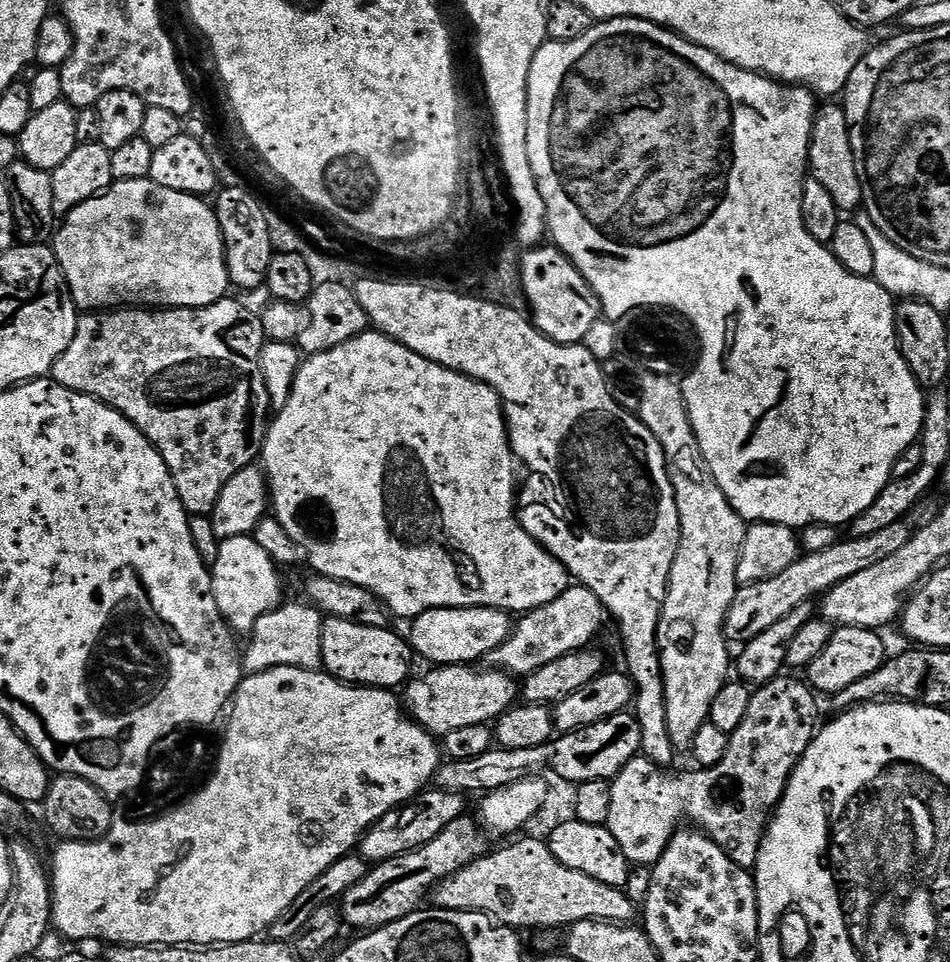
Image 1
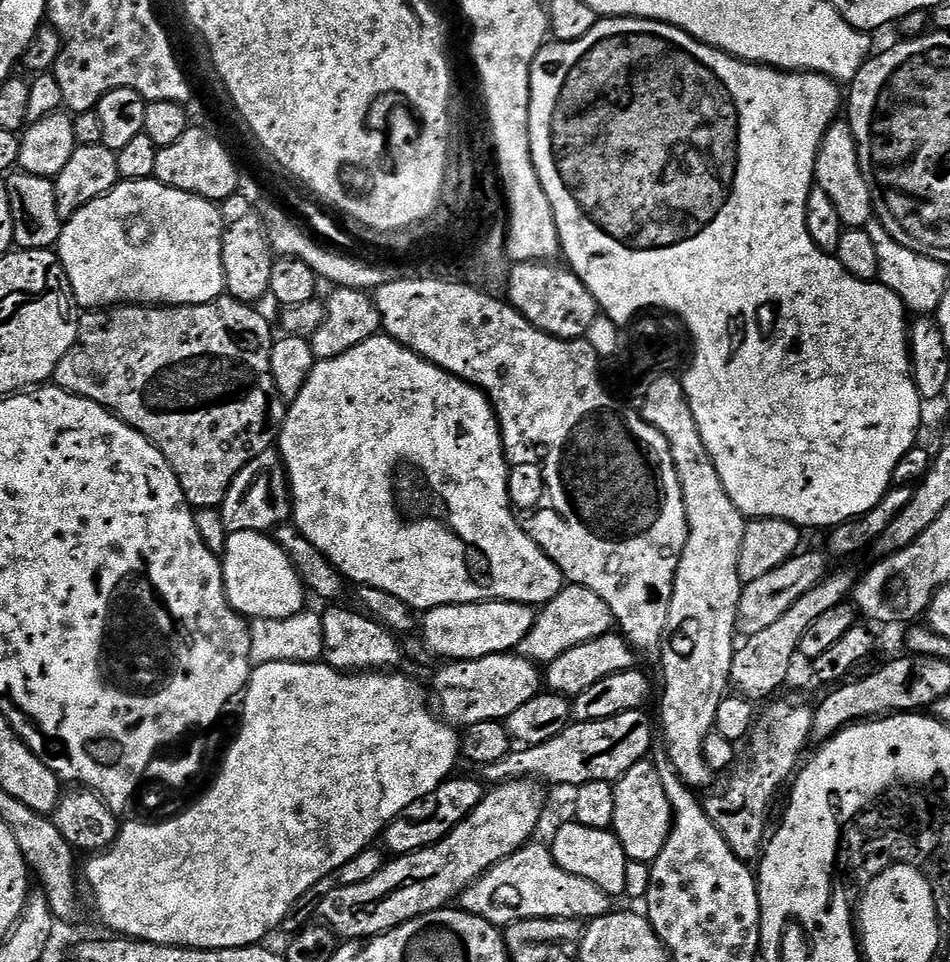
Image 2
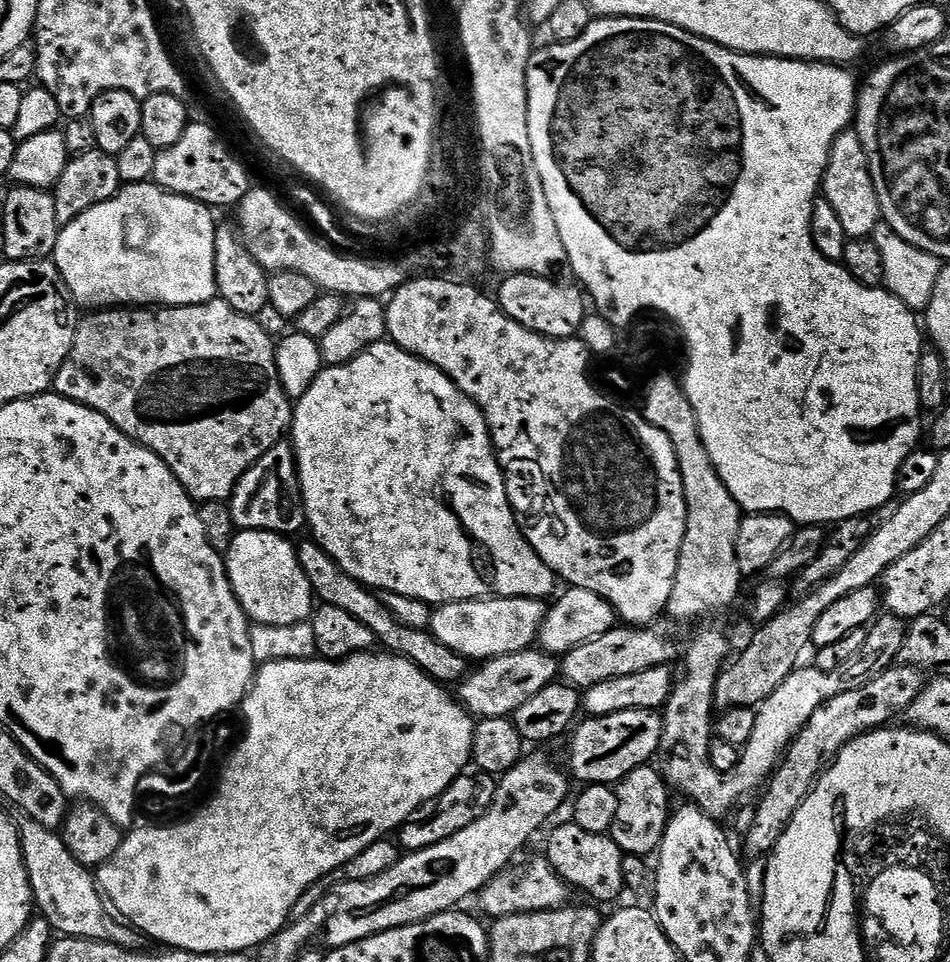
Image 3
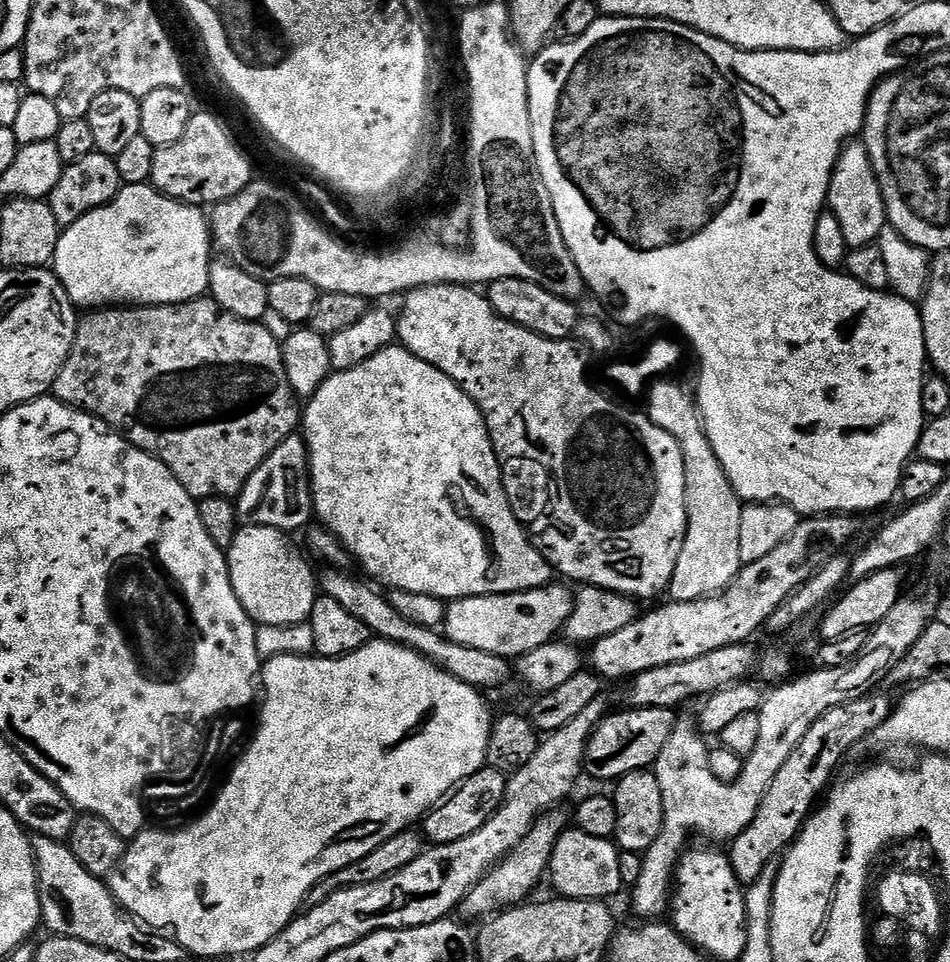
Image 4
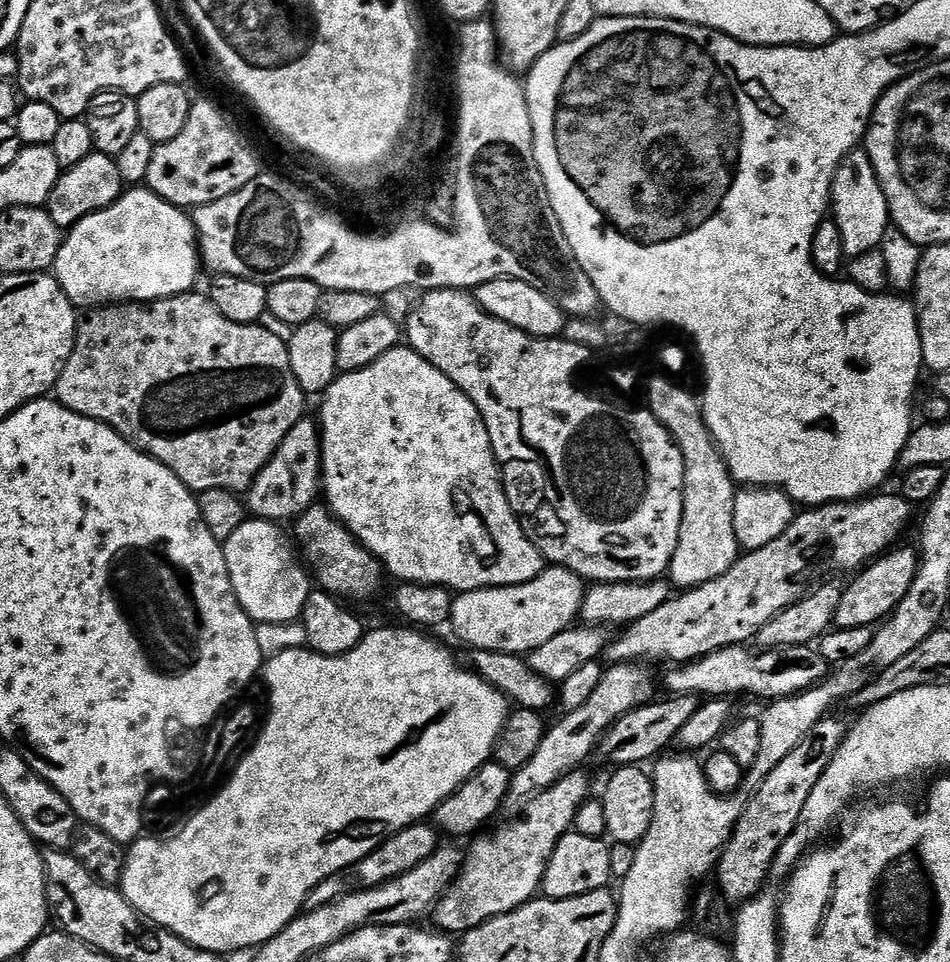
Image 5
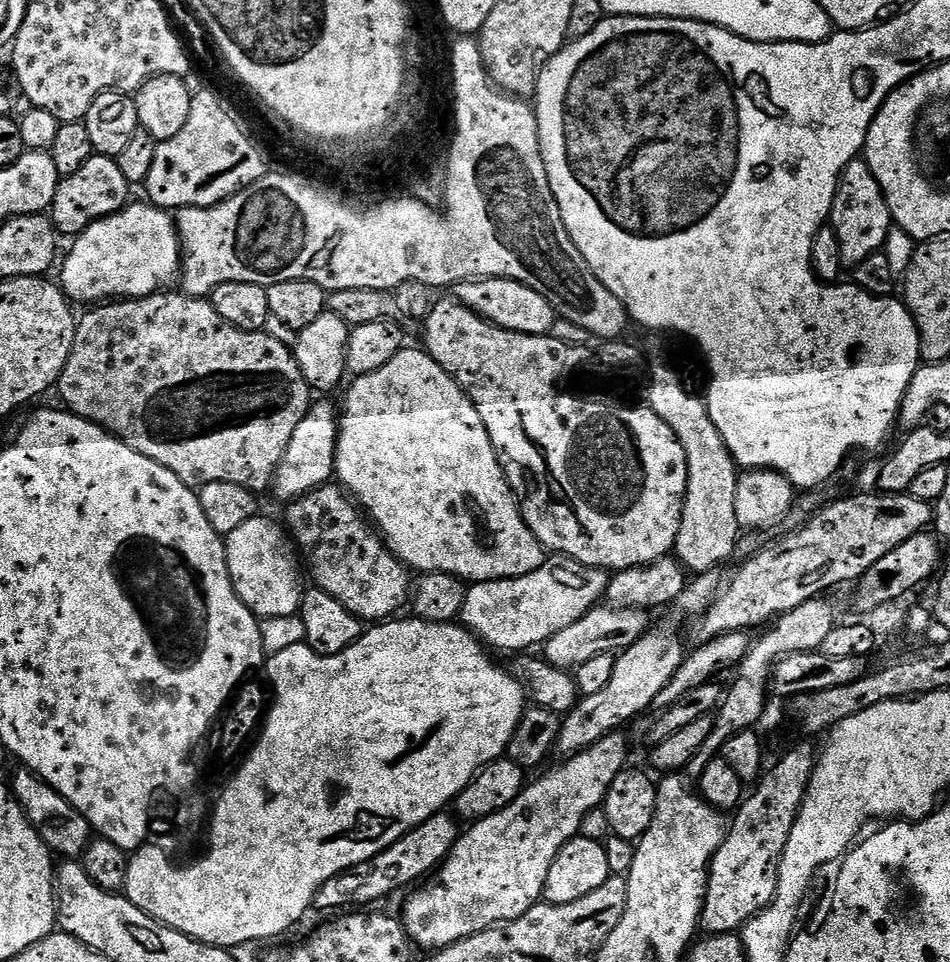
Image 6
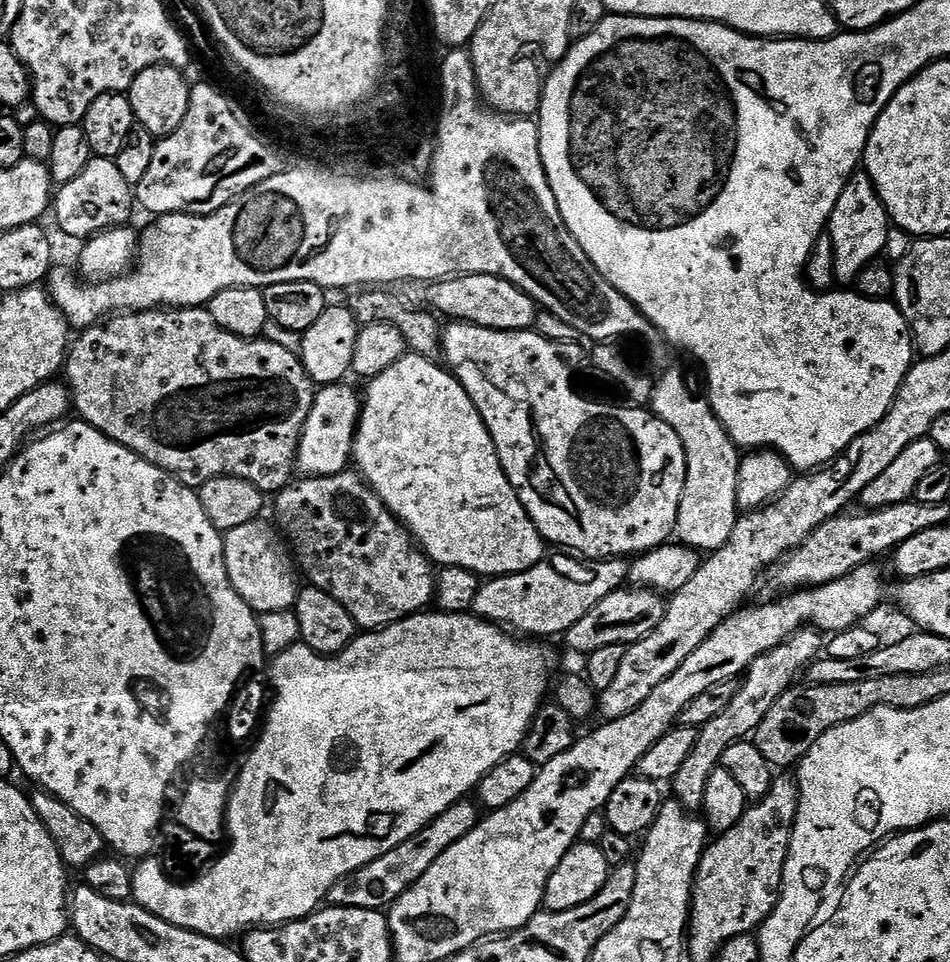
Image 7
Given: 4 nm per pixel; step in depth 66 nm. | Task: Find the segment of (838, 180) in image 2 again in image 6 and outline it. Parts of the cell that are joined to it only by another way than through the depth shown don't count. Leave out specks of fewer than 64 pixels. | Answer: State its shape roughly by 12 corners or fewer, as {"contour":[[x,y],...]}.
{"contour":[[867,160],[840,175],[830,226],[855,270],[894,221]]}

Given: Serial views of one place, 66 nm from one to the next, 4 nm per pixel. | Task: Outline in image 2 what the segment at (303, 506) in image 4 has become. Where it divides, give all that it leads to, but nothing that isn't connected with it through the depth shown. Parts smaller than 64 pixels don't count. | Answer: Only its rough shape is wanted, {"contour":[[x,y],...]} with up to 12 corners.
{"contour":[[279,451],[258,454],[218,509],[228,534],[289,523]]}

